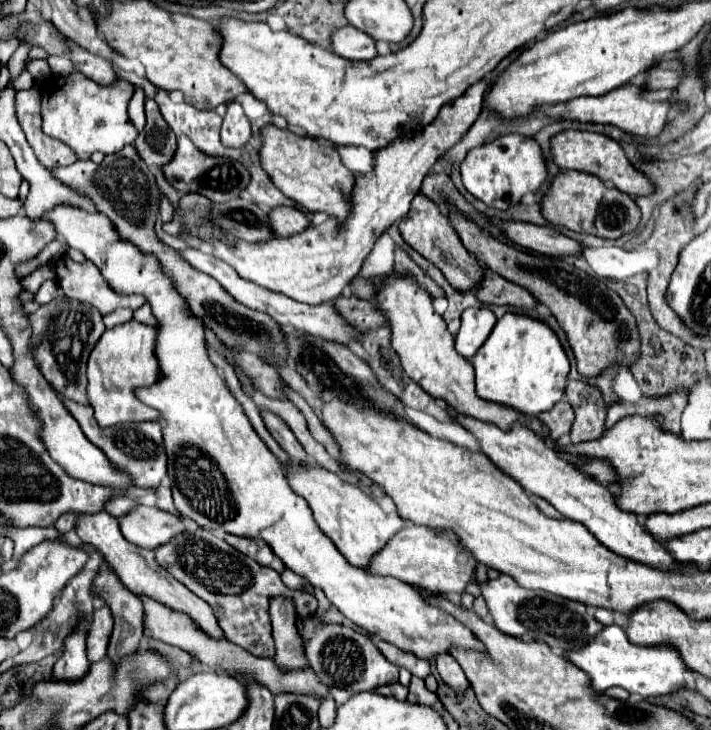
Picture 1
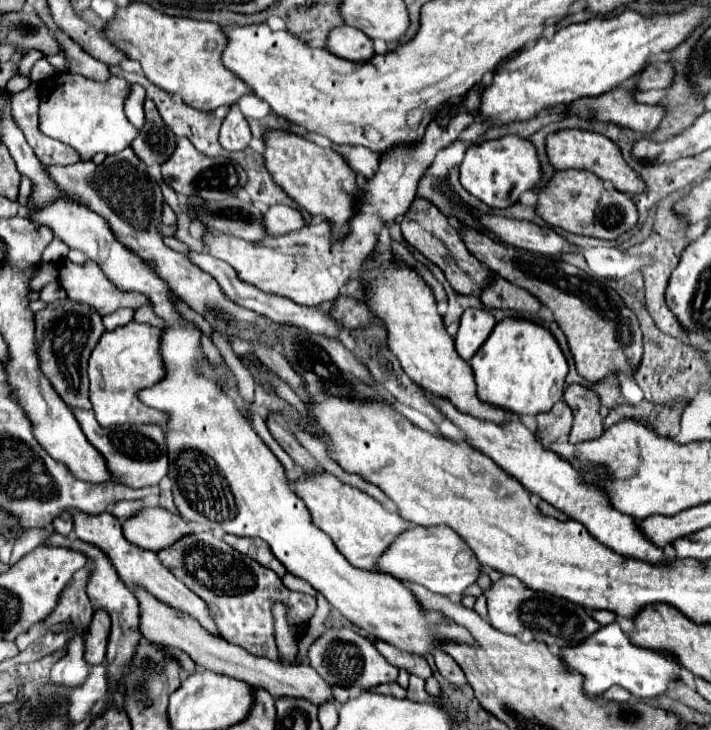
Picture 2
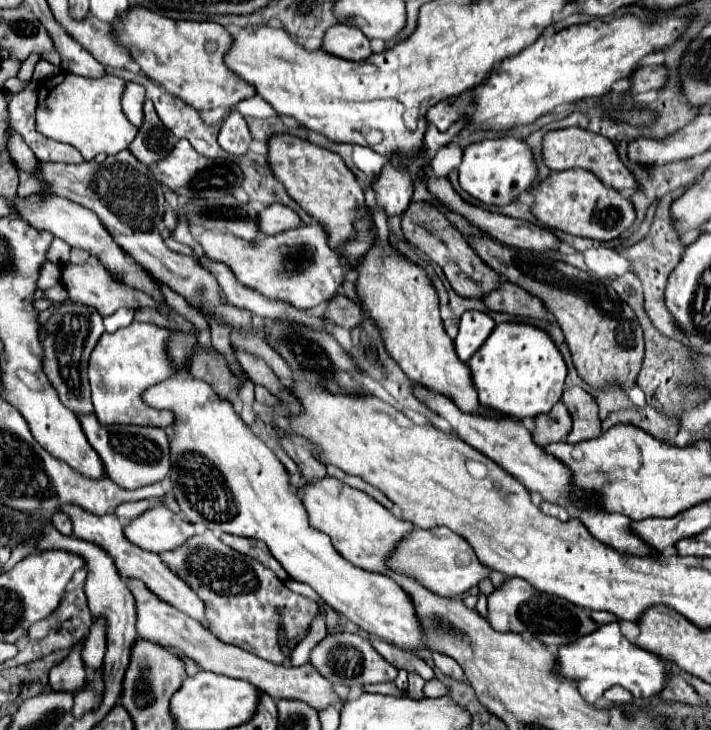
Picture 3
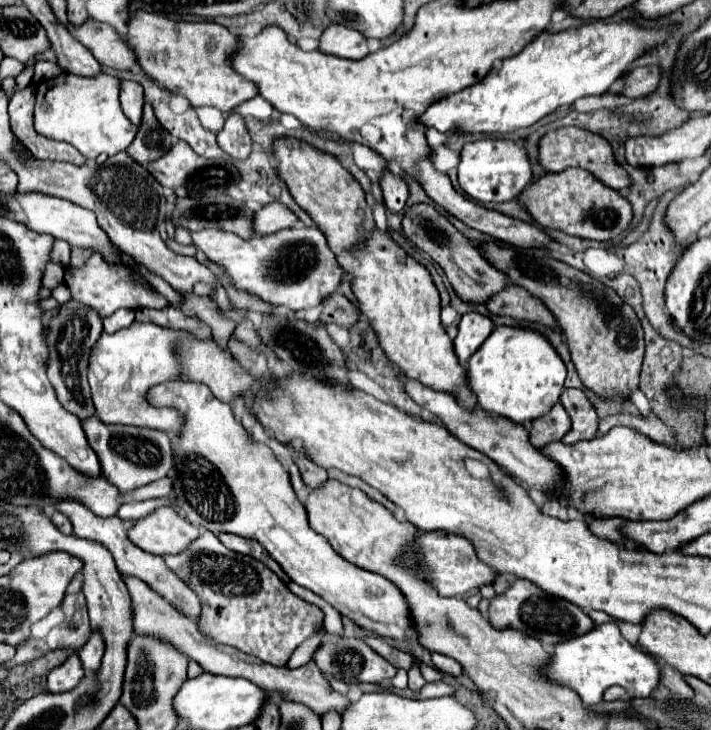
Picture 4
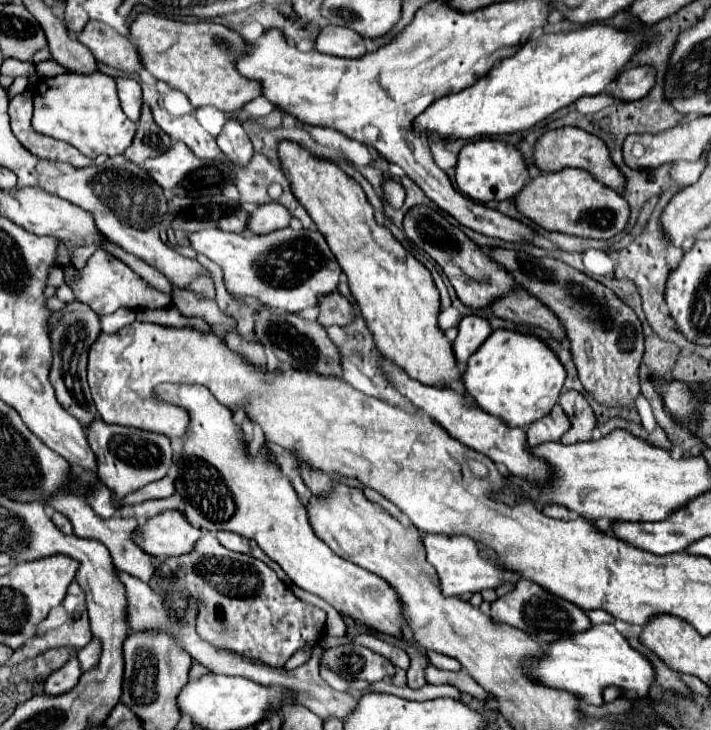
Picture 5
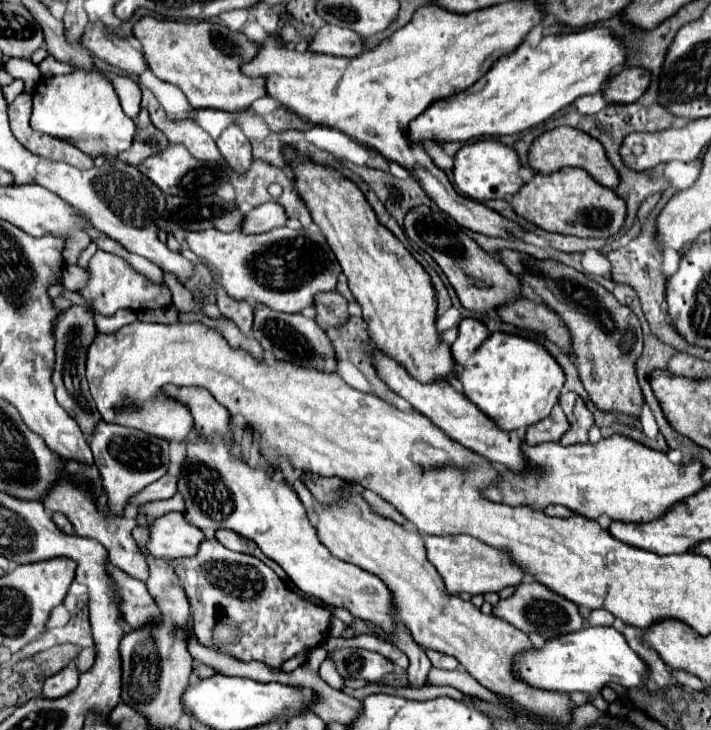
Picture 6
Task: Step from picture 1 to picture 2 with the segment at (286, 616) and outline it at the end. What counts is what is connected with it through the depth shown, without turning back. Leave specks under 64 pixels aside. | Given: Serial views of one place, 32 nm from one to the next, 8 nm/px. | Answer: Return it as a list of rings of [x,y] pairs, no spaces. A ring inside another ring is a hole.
[[[276,604],[272,608],[272,612],[274,612],[274,618],[276,618],[276,644],[278,644],[282,662],[296,664],[294,660],[296,660],[296,650],[298,650],[298,638],[292,636],[292,630],[286,622],[286,606]]]

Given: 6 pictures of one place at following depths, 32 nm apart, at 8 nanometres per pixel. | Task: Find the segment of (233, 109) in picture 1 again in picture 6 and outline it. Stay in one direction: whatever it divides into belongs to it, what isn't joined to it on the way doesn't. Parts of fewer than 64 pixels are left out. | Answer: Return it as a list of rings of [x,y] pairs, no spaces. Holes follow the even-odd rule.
[[[238,126],[226,128],[220,134],[220,138],[216,140],[216,144],[218,144],[222,158],[226,160],[226,164],[234,172],[238,172],[238,174],[248,172],[250,162],[252,162],[252,148],[250,148],[250,142],[246,140],[246,136],[242,134],[242,130]]]

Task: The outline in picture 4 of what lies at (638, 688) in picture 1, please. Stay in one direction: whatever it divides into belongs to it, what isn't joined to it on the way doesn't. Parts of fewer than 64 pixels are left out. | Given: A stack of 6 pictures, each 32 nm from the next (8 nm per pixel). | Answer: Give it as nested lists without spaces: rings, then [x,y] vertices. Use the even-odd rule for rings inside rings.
[[[614,622],[594,626],[584,636],[564,640],[558,646],[554,646],[550,660],[542,668],[542,674],[550,682],[558,682],[560,686],[568,686],[576,690],[584,706],[600,704],[604,690],[614,684],[626,688],[636,698],[648,698],[660,680],[660,668],[656,660],[650,654],[632,646],[620,634]]]

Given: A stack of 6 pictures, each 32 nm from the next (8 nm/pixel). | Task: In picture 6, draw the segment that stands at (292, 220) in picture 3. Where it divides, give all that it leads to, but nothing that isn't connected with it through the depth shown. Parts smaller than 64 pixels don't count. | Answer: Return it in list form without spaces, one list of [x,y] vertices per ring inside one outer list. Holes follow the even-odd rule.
[[[268,202],[268,204],[260,204],[260,206],[252,208],[244,216],[244,224],[240,224],[240,232],[262,234],[262,232],[270,232],[274,228],[280,228],[284,224],[286,224],[284,208],[280,208],[280,204],[276,204],[276,202]]]

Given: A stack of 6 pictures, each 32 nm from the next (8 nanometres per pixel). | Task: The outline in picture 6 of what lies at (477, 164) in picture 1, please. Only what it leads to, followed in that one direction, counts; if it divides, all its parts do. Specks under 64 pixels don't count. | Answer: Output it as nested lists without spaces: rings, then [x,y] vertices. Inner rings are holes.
[[[478,140],[464,144],[456,154],[454,154],[454,184],[456,188],[478,202],[492,200],[492,198],[510,198],[520,190],[522,178],[520,178],[520,160],[518,154],[510,148],[504,146],[498,140]]]

